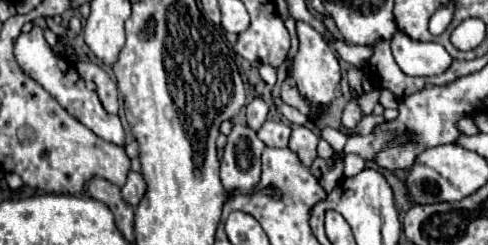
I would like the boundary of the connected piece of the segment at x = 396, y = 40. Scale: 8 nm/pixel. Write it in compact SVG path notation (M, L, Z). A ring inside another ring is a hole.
M401 31L391 37L391 49L397 65L409 77L441 75L453 61L443 45L413 41Z

